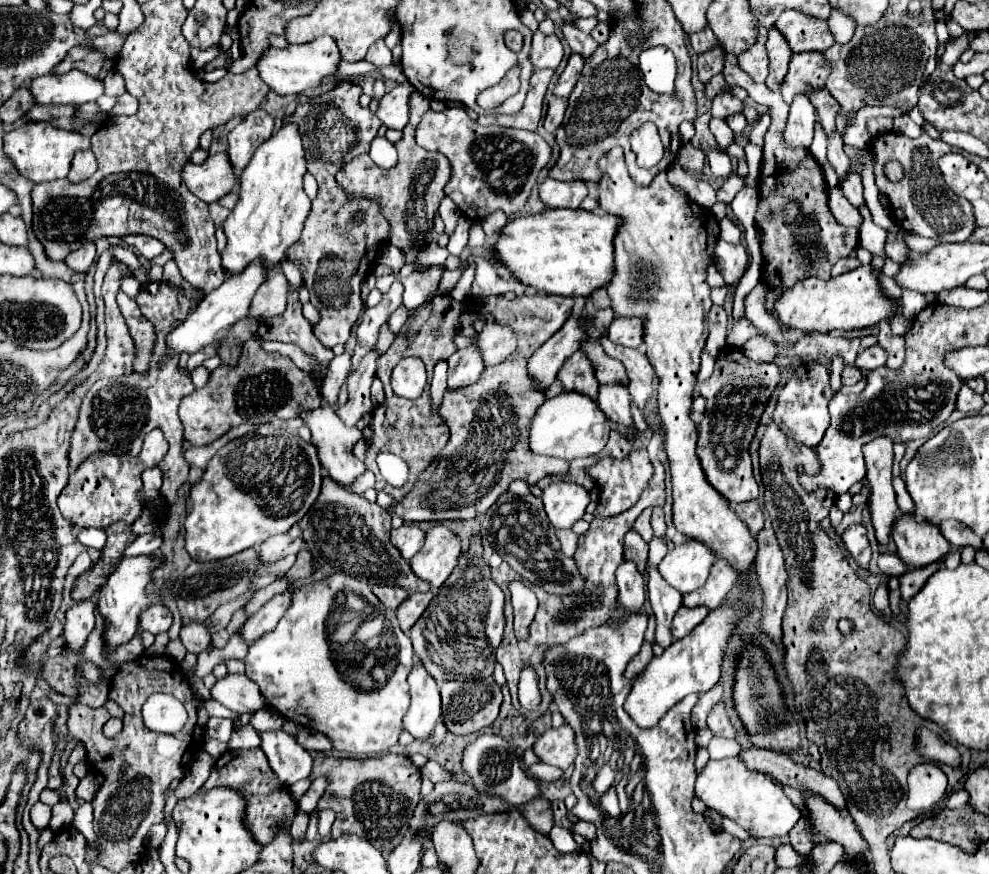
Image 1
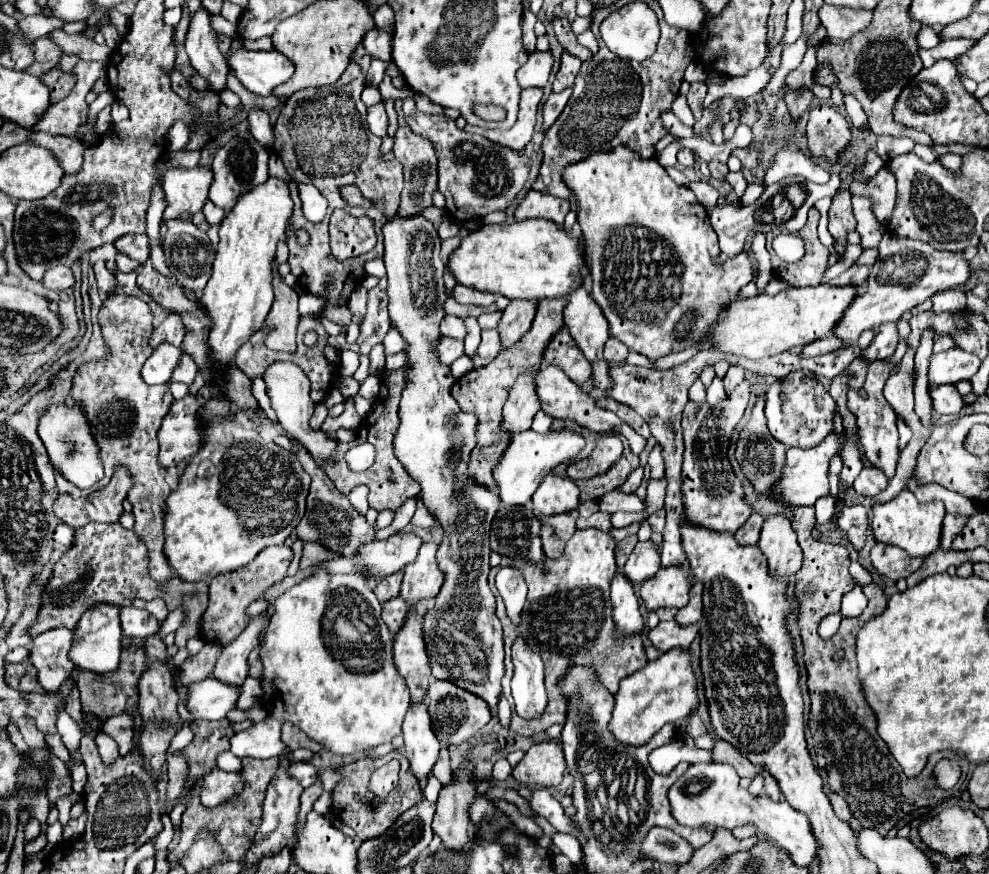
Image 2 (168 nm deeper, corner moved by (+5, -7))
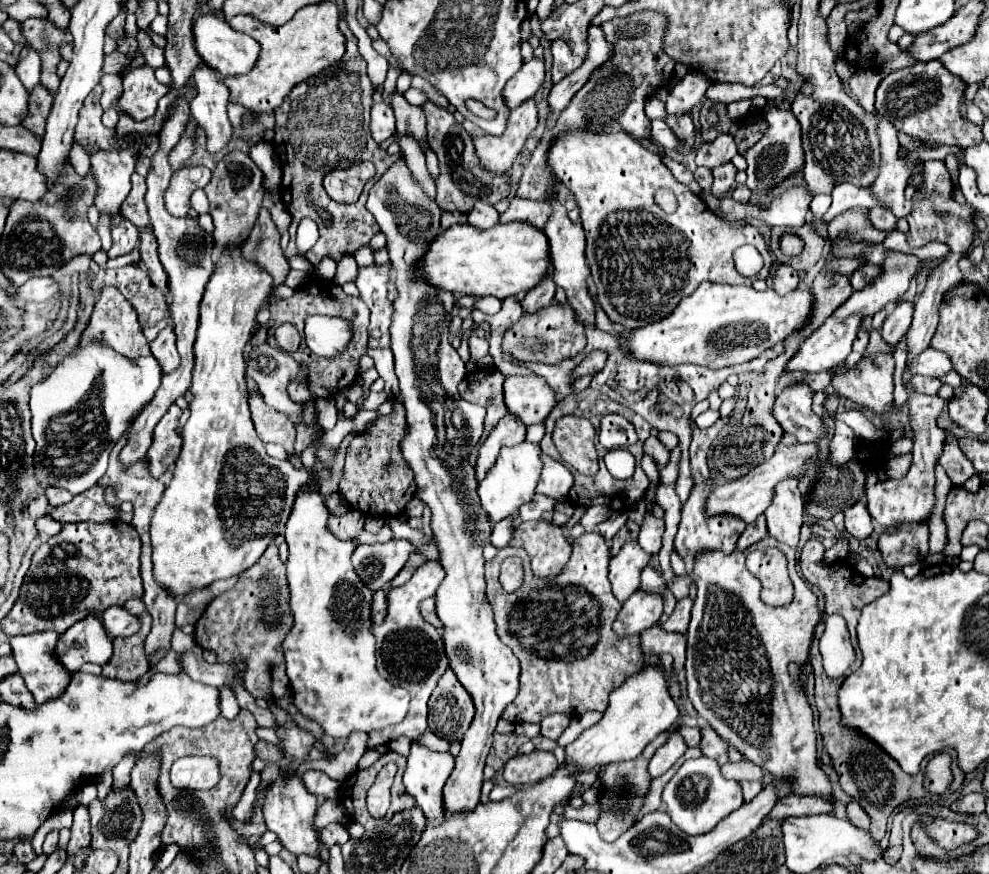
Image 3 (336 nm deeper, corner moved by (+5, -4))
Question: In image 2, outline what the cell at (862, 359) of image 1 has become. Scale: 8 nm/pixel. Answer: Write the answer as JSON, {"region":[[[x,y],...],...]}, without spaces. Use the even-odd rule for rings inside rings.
{"region":[[[889,323],[889,325],[881,325],[877,337],[873,339],[873,343],[863,351],[863,357],[867,361],[875,361],[875,359],[887,359],[895,353],[895,347],[899,343],[899,333],[897,333],[897,323]]]}

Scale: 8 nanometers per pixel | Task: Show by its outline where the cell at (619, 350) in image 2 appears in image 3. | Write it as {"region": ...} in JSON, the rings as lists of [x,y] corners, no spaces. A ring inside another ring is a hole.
{"region":[[[589,352],[587,358],[575,368],[573,376],[579,378],[579,376],[585,376],[585,374],[593,374],[593,372],[599,372],[603,366],[605,366],[605,352]]]}

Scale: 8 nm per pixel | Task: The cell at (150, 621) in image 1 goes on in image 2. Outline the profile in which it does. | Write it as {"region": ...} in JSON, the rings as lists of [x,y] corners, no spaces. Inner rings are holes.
{"region":[[[121,607],[121,631],[127,637],[145,639],[145,635],[153,635],[157,631],[159,621],[145,609],[137,607]]]}

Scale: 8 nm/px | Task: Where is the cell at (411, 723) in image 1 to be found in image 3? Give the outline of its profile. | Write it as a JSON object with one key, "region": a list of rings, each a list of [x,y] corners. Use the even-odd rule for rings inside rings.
{"region":[[[421,742],[411,744],[403,784],[427,818],[443,814],[441,788],[453,770],[453,762],[451,752],[435,752]]]}

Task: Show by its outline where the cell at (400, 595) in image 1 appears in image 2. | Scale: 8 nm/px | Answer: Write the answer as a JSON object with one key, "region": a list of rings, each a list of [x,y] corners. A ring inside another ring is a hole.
{"region":[[[397,571],[397,573],[393,573],[391,577],[385,577],[383,581],[379,581],[379,583],[373,587],[379,603],[385,603],[385,601],[389,601],[389,599],[393,599],[393,597],[399,595],[401,579],[403,579],[403,571]]]}

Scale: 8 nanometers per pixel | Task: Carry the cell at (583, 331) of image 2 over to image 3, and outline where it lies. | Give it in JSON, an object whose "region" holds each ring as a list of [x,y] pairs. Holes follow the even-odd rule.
{"region":[[[553,198],[549,200],[553,206],[553,214],[549,222],[545,224],[543,232],[549,236],[549,246],[551,246],[551,262],[553,262],[553,280],[557,286],[561,286],[567,294],[567,304],[573,308],[577,322],[583,324],[585,328],[595,328],[595,300],[589,292],[587,278],[589,278],[589,266],[585,260],[585,234],[583,228],[573,224],[567,218],[567,210]]]}

